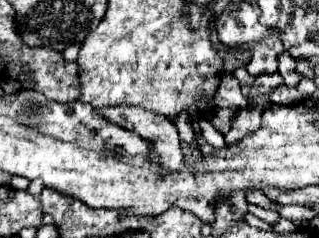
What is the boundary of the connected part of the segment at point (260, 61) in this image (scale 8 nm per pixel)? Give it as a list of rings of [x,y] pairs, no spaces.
[[[272,36],[266,44],[250,44],[250,48],[244,48],[250,52],[250,60],[246,64],[246,70],[256,76],[260,72],[274,72],[276,70],[276,58],[284,52],[280,36]]]

